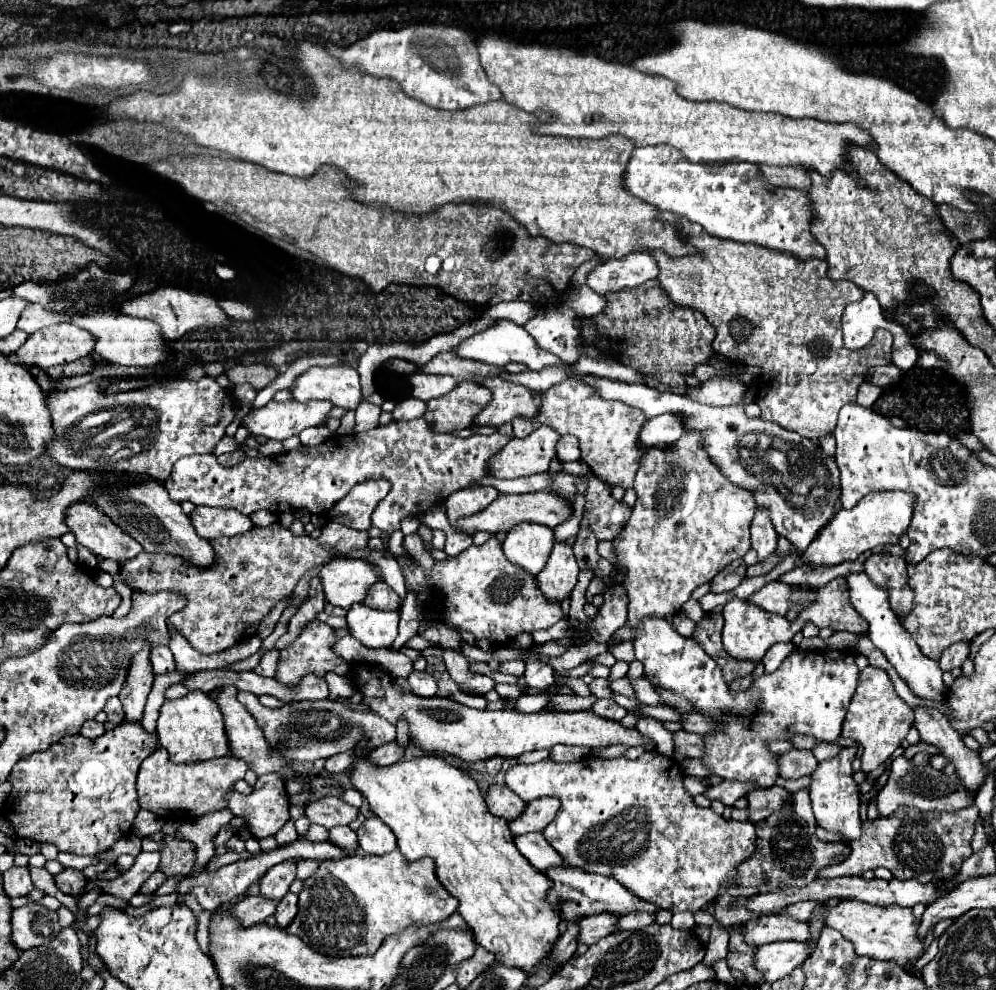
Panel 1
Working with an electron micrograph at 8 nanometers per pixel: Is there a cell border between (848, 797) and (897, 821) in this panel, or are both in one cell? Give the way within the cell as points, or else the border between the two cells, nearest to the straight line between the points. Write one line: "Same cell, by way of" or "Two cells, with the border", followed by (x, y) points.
Two cells, with the border (849, 846), (851, 843), (853, 843), (855, 839), (860, 838), (860, 836), (862, 835), (863, 823)

